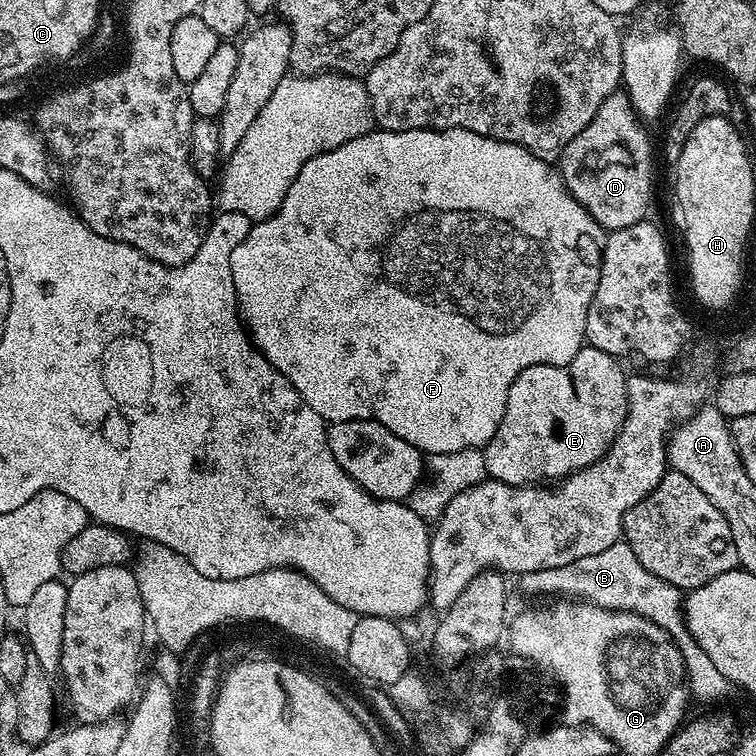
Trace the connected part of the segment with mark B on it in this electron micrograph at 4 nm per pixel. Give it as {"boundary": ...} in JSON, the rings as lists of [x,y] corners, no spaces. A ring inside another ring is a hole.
{"boundary":[[[626,543],[615,544],[614,546],[610,546],[607,550],[602,550],[598,554],[589,554],[587,558],[578,558],[578,562],[570,562],[570,566],[558,566],[554,570],[534,570],[533,572],[525,572],[523,575],[519,577],[520,584],[525,588],[528,592],[552,592],[548,594],[555,594],[560,598],[575,598],[578,600],[587,600],[590,604],[597,604],[598,606],[602,606],[603,608],[613,608],[614,610],[618,610],[619,612],[636,612],[639,616],[646,617],[650,622],[654,622],[657,624],[662,630],[666,630],[669,636],[672,637],[673,640],[676,641],[677,644],[680,645],[685,657],[692,658],[692,656],[696,656],[697,664],[689,663],[686,668],[686,687],[691,693],[693,697],[696,696],[700,700],[718,700],[722,696],[726,695],[728,691],[730,691],[730,685],[728,679],[726,678],[726,674],[722,674],[718,671],[718,666],[714,666],[714,662],[710,662],[710,658],[706,658],[706,654],[700,651],[700,647],[696,645],[696,639],[688,633],[688,627],[686,626],[686,622],[684,621],[684,606],[682,603],[682,592],[681,589],[676,588],[670,582],[662,582],[662,578],[658,578],[658,574],[650,574],[650,570],[646,570],[646,566],[642,566],[642,562],[638,562],[638,558],[634,555],[634,550],[630,550],[630,546]]]}

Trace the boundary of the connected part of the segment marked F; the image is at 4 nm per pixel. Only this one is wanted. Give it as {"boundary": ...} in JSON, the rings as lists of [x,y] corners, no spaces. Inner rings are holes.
{"boundary":[[[423,128],[422,130],[402,130],[401,132],[373,130],[334,150],[326,150],[304,163],[302,170],[298,170],[290,190],[286,190],[286,198],[280,209],[264,220],[255,221],[246,234],[246,238],[242,238],[242,242],[238,242],[238,246],[234,246],[234,250],[230,254],[230,270],[236,291],[236,303],[252,343],[292,383],[294,390],[298,390],[298,394],[302,394],[302,398],[306,402],[306,406],[310,406],[310,410],[318,413],[325,422],[377,420],[382,426],[386,426],[386,430],[390,430],[394,434],[398,434],[398,438],[410,442],[410,446],[414,446],[421,454],[437,456],[467,448],[483,449],[484,445],[490,442],[490,438],[494,438],[494,434],[502,422],[502,414],[506,414],[506,398],[514,378],[518,378],[518,374],[522,370],[535,364],[553,364],[554,366],[568,364],[570,358],[574,358],[574,354],[578,354],[578,350],[585,343],[586,314],[590,310],[594,290],[598,290],[605,239],[605,229],[601,228],[598,222],[594,222],[591,214],[568,192],[568,187],[560,177],[559,171],[549,161],[530,154],[530,150],[526,150],[522,146],[495,140],[482,134],[474,134],[474,130],[465,128]]]}

